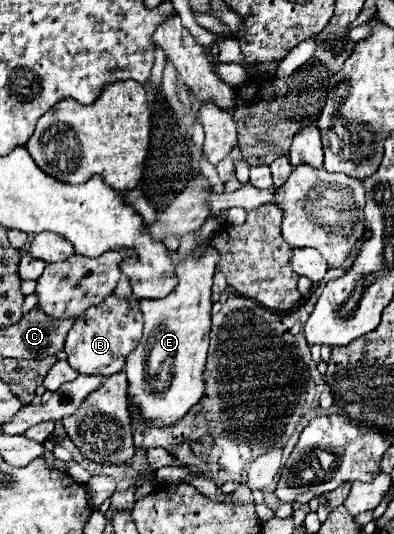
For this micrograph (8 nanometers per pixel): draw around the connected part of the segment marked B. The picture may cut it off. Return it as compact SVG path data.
M111 294L101 304L89 308L83 316L75 320L65 342L67 362L79 374L93 374L93 376L117 374L125 368L127 356L141 342L141 332L143 332L143 314L139 310L139 300L135 296L117 298Z

